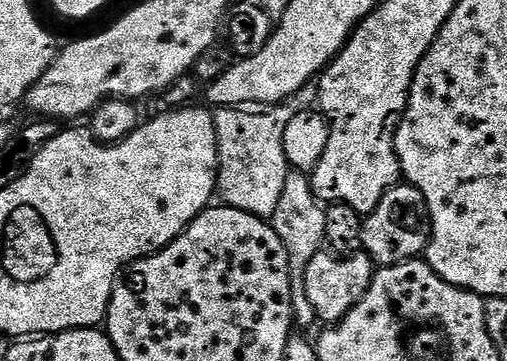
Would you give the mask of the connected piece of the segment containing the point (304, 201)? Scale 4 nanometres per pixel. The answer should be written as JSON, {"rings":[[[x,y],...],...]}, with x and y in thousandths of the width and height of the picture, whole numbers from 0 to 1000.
{"rings":[[[570,476],[544,584],[533,604],[533,620],[568,704],[582,898],[590,909],[621,903],[625,884],[621,859],[609,842],[607,812],[600,792],[600,759],[606,753],[609,726],[641,681],[645,612],[643,582],[621,546],[617,504],[602,476]]]}

